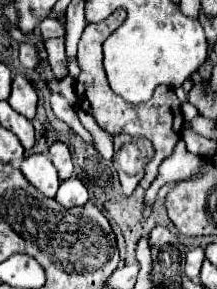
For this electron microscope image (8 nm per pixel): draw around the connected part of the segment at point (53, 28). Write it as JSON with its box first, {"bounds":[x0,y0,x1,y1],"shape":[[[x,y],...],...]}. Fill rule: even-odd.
{"bounds":[39,18,65,40],"shape":[[[45,18],[45,20],[41,22],[39,30],[41,30],[41,34],[43,34],[45,40],[47,40],[47,38],[59,38],[59,36],[65,36],[65,28],[63,28],[57,20],[53,20],[53,18]]]}

